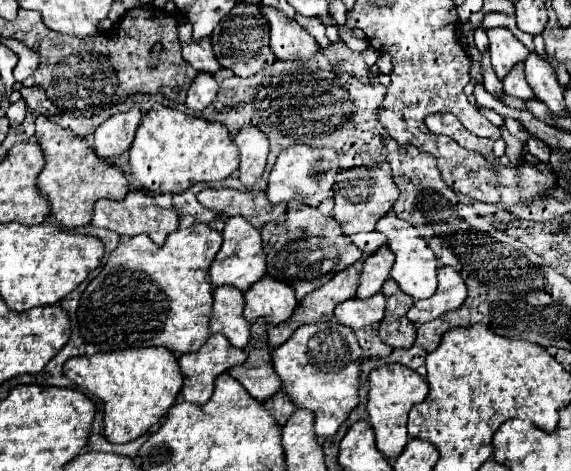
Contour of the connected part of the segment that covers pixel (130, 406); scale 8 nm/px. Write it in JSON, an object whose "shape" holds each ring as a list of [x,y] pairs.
{"shape":[[[162,346],[97,353],[93,357],[73,357],[65,363],[63,373],[69,381],[105,403],[105,437],[111,443],[129,443],[147,433],[161,421],[161,417],[167,415],[183,387],[183,373],[177,357],[167,353],[167,348]]]}

